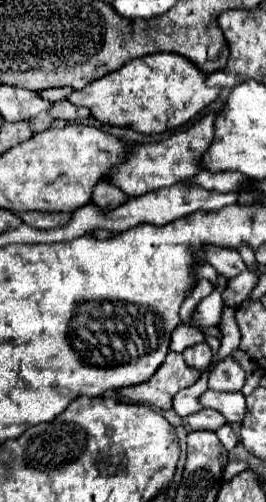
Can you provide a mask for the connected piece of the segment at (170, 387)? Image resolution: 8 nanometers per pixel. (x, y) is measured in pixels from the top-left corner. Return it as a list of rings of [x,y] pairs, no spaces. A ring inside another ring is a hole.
[[[170,352],[164,364],[152,376],[152,380],[128,388],[128,398],[140,404],[156,406],[160,410],[170,410],[176,392],[192,386],[200,376],[202,376],[200,370],[186,366],[182,354]]]

